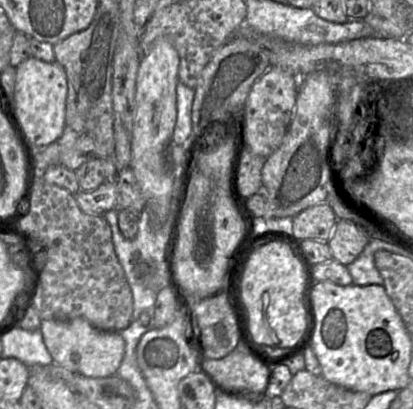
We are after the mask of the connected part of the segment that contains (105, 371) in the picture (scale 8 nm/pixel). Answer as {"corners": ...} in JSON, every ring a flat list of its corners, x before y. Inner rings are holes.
{"corners":[[84,318,67,321,42,320,40,331,55,363,74,373,93,378,115,375,125,354,125,341,120,331,102,331]]}

